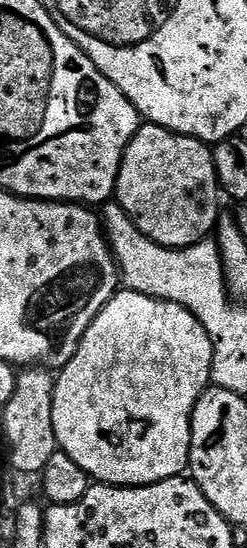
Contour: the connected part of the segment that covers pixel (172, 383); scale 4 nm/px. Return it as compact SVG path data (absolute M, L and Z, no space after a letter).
M119 290L114 293L114 297L104 306L104 310L100 310L100 314L96 314L96 318L92 322L92 326L88 326L88 330L84 334L84 338L78 344L76 354L72 354L72 358L57 373L54 382L54 397L52 398L52 426L56 430L56 438L58 439L58 447L61 451L68 454L68 458L72 458L72 462L76 462L76 466L80 466L80 470L84 470L90 475L91 481L100 484L112 484L115 488L143 488L145 484L155 484L161 480L172 480L181 477L183 473L190 467L190 415L194 412L196 402L202 396L207 388L211 387L210 367L212 366L212 338L208 338L208 334L204 330L204 326L200 326L200 322L191 312L184 310L184 306L180 306L171 300L157 300L151 296L145 296L139 292L129 290Z

